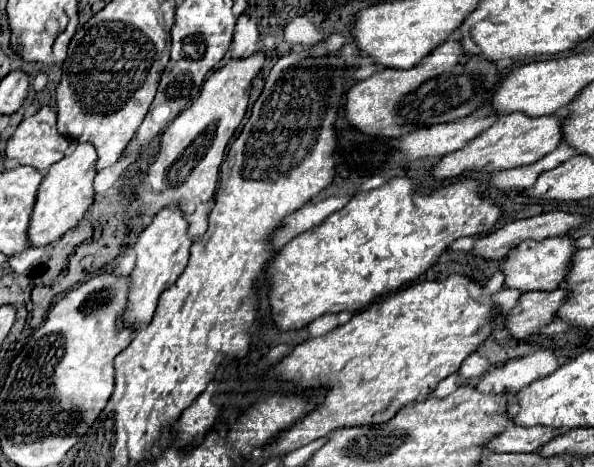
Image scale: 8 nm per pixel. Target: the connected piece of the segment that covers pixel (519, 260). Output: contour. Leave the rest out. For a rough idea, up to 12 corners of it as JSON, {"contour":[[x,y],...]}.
{"contour":[[522,241],[500,263],[504,287],[558,289],[574,241]]}

